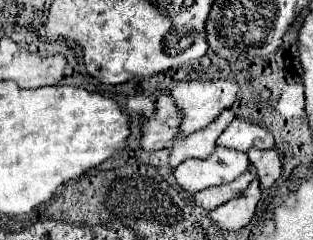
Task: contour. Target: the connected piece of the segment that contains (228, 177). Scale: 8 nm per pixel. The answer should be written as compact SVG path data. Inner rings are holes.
M219 146L205 160L189 158L183 164L179 164L175 176L177 176L177 184L183 190L199 192L203 188L219 186L239 178L247 170L247 166L249 166L249 158L245 152Z

